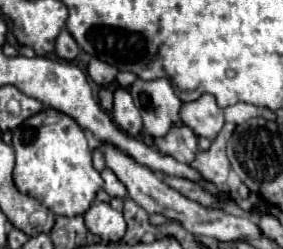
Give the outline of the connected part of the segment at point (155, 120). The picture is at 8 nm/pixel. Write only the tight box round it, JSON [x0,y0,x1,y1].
[129,80,181,138]

